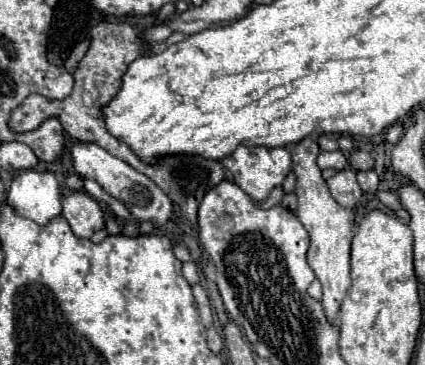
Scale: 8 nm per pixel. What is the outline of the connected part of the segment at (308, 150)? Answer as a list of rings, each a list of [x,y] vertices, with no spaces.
[[[305,137],[303,141],[291,145],[291,155],[293,155],[293,171],[297,175],[295,193],[299,197],[295,215],[309,233],[311,243],[309,243],[309,251],[307,251],[307,263],[323,287],[321,305],[325,309],[327,321],[333,323],[337,319],[341,301],[347,295],[347,289],[351,285],[349,251],[351,251],[355,213],[349,209],[341,209],[341,205],[337,205],[337,201],[333,201],[333,197],[329,197],[329,189],[325,189],[321,169],[317,167],[319,145],[311,137]]]

